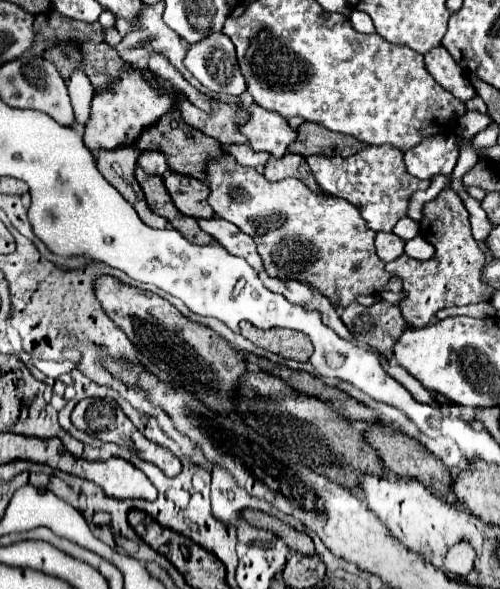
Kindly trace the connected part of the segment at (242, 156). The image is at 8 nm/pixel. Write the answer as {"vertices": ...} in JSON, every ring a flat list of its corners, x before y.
{"vertices":[[229,145,227,151,233,153,233,157,237,157,237,163,245,167,261,167,265,159,269,159,267,153,257,153,249,145]]}

